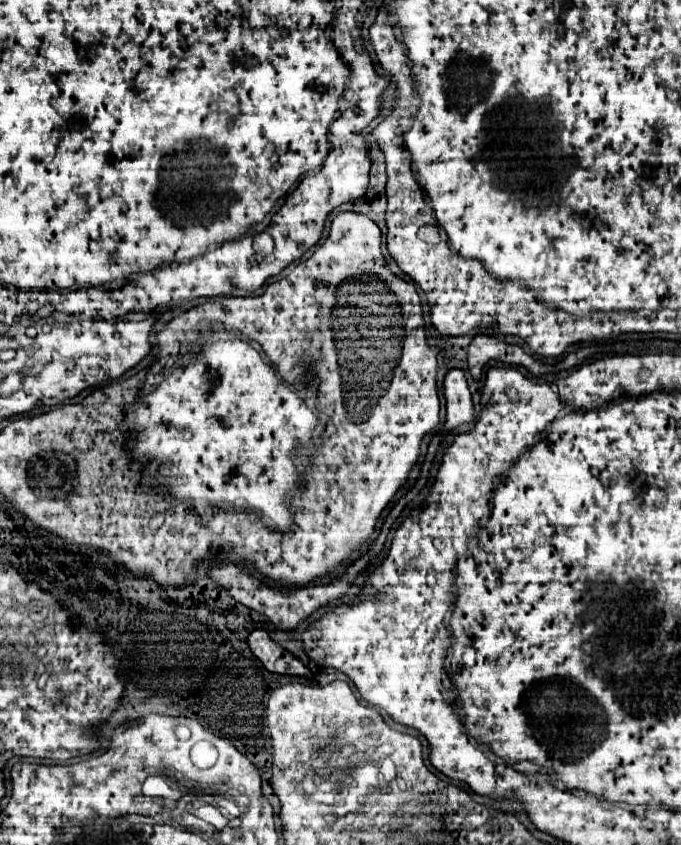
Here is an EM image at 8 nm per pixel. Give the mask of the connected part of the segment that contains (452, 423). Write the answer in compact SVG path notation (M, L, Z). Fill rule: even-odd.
M450 369L444 377L444 397L446 397L446 427L454 429L466 425L474 419L472 395L462 369Z

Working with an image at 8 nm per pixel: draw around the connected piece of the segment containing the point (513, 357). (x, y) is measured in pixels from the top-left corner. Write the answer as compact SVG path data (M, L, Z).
M476 335L468 345L468 369L474 379L480 379L482 367L488 361L502 361L502 363L520 363L528 371L536 373L536 359L520 353L514 345L506 345L504 341L490 337L490 335Z

